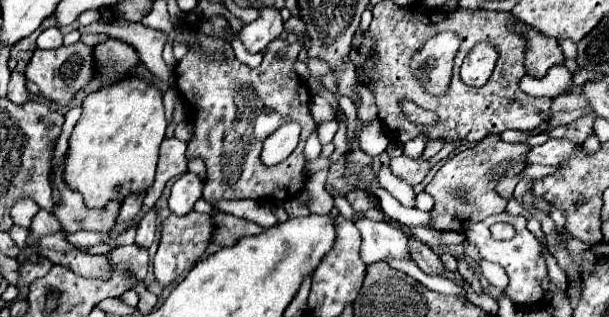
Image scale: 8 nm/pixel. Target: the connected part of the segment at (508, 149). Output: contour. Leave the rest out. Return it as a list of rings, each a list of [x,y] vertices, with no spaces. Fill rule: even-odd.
[[[487,135],[475,147],[465,149],[451,157],[437,173],[435,177],[427,183],[425,193],[429,193],[435,199],[435,209],[431,211],[433,217],[433,227],[441,231],[467,231],[469,225],[479,223],[481,219],[487,219],[491,215],[503,213],[507,207],[507,201],[495,193],[495,181],[491,179],[491,167],[511,159],[511,169],[507,177],[517,175],[525,165],[523,165],[523,153],[529,149],[525,143],[505,143],[501,141],[499,135]]]

